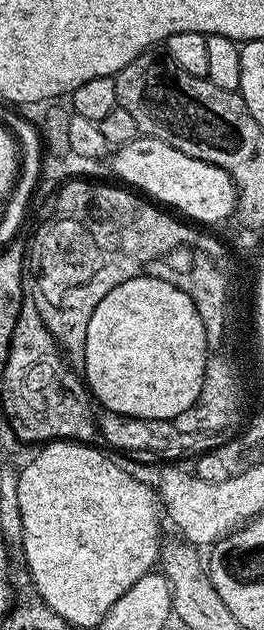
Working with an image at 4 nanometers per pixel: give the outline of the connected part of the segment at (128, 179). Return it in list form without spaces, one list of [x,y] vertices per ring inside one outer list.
[[[138,137],[116,148],[112,157],[113,171],[122,179],[118,179],[122,184],[144,193],[150,200],[182,216],[190,215],[185,216],[190,220],[198,219],[193,220],[198,224],[221,223],[237,210],[237,186],[226,171],[207,161],[199,161],[163,141]]]

